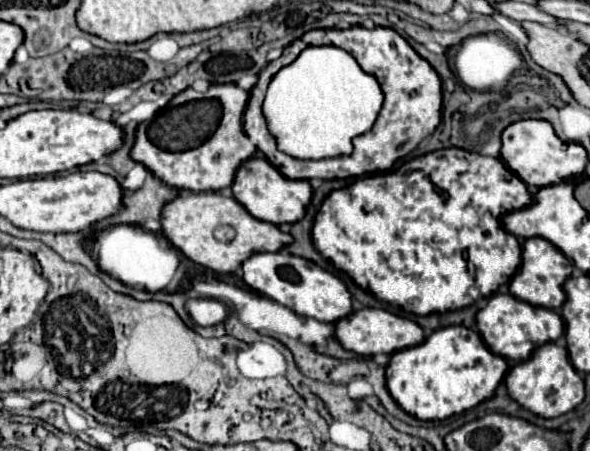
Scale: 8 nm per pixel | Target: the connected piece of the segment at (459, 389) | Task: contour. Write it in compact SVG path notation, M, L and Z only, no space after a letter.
M444 326L426 336L424 342L390 356L386 388L406 414L418 420L444 420L494 396L494 388L502 382L506 372L506 360L492 354L474 328Z

